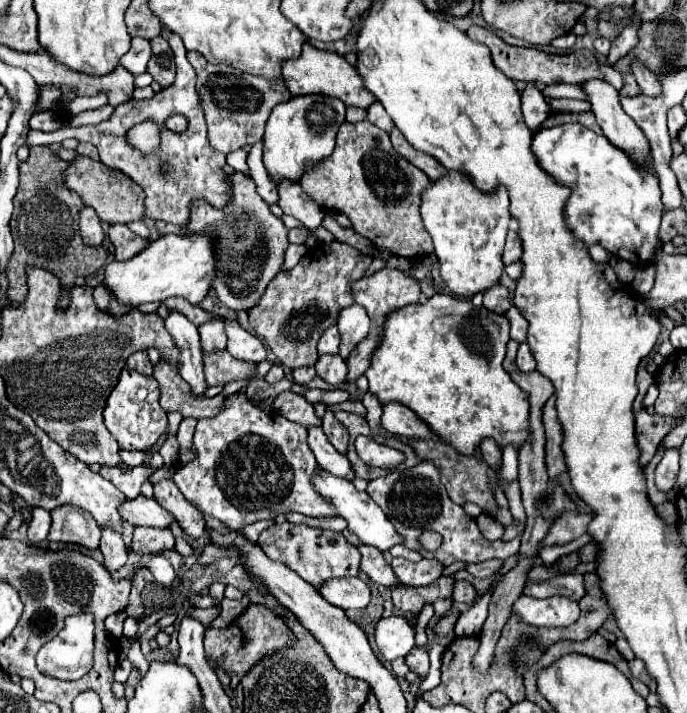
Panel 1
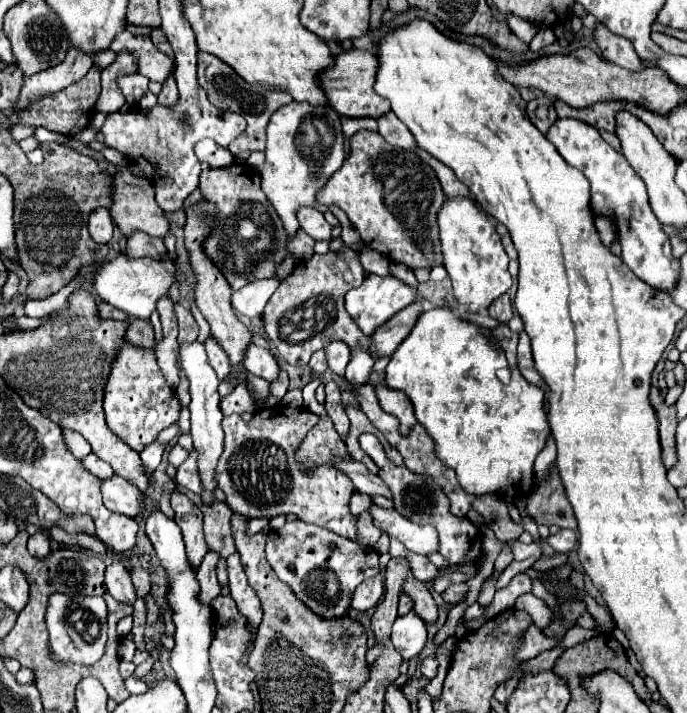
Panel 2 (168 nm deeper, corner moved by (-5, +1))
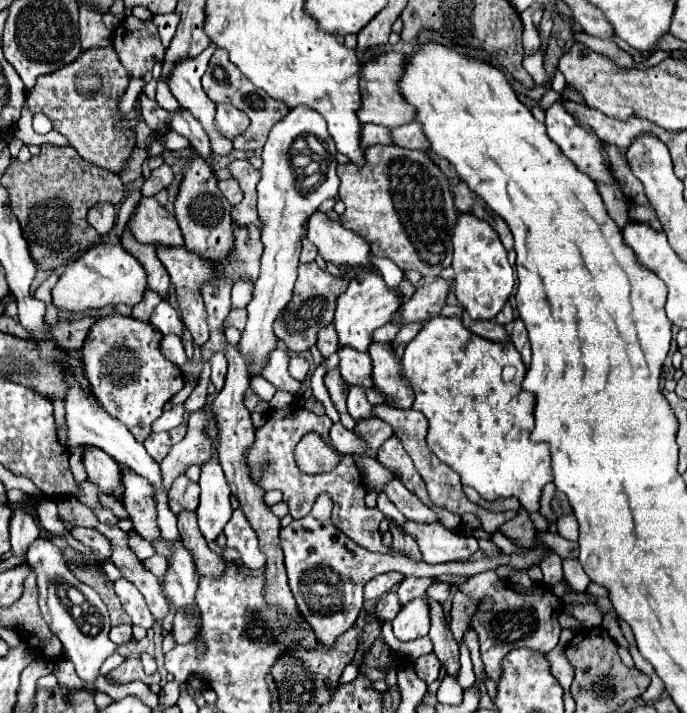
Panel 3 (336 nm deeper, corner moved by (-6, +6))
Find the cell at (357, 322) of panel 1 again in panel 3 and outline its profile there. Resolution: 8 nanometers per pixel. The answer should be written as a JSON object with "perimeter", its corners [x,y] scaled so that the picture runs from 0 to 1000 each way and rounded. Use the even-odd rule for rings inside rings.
{"perimeter":[[[515,540],[509,543],[509,548],[507,548],[507,579],[518,593],[544,585],[541,582],[541,568],[533,562],[533,554],[530,554],[527,543],[515,543]]]}

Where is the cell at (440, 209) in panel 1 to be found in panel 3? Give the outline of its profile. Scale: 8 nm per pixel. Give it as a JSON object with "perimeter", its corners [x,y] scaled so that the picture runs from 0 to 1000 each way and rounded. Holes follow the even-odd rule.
{"perimeter":[[[670,299],[658,341],[661,341],[661,366],[658,366],[661,411],[667,417],[667,425],[684,439],[687,447],[696,450],[719,447],[748,405],[748,380],[739,369],[737,349],[728,341],[725,327],[707,310],[693,307],[690,302]]]}

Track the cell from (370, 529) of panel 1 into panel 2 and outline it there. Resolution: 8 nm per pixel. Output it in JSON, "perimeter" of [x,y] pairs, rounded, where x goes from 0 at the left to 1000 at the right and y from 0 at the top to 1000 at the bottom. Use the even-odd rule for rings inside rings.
{"perimeter":[[[540,707],[534,718],[540,721],[543,735],[555,746],[563,746],[569,755],[578,755],[592,771],[607,777],[636,774],[636,746],[630,738],[601,735],[572,712],[555,712],[549,707]]]}

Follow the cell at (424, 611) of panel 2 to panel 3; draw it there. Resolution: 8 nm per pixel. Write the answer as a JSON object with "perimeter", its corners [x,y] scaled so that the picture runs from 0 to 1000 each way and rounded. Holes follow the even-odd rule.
{"perimeter":[[[626,843],[626,863],[629,863],[629,879],[626,879],[626,896],[632,902],[632,916],[635,921],[646,930],[649,947],[664,950],[667,938],[670,938],[670,916],[667,916],[667,905],[658,896],[655,879],[649,879],[649,865],[646,857],[640,851],[640,846]]]}

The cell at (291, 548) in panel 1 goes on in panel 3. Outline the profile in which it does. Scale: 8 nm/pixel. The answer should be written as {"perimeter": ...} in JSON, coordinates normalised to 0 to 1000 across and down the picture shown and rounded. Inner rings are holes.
{"perimeter":[[[466,691],[460,700],[454,717],[434,731],[425,731],[416,742],[408,742],[408,764],[413,773],[413,790],[419,801],[419,815],[422,826],[428,832],[434,857],[440,860],[443,871],[451,877],[457,885],[460,896],[472,907],[483,907],[489,902],[489,893],[495,893],[504,882],[509,882],[521,860],[527,854],[530,837],[530,820],[556,804],[579,801],[588,806],[603,806],[603,809],[649,809],[649,806],[664,806],[664,809],[687,809],[699,801],[707,798],[725,798],[728,792],[739,792],[748,798],[771,798],[774,792],[786,792],[789,784],[795,781],[803,767],[795,762],[786,762],[766,776],[745,776],[745,778],[725,778],[725,781],[705,781],[696,787],[678,787],[678,790],[646,790],[646,792],[623,792],[617,787],[600,787],[588,778],[553,778],[533,773],[530,767],[518,764],[509,759],[489,736],[483,736],[483,700],[475,691]]]}

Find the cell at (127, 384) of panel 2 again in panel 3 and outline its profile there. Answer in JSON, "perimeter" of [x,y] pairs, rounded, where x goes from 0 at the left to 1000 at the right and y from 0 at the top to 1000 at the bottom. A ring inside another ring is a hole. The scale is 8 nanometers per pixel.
{"perimeter":[[[157,439],[131,459],[119,487],[122,529],[128,529],[134,551],[163,585],[189,602],[201,621],[218,610],[236,571],[268,543],[265,520],[233,495],[233,478],[236,467],[215,450]]]}

